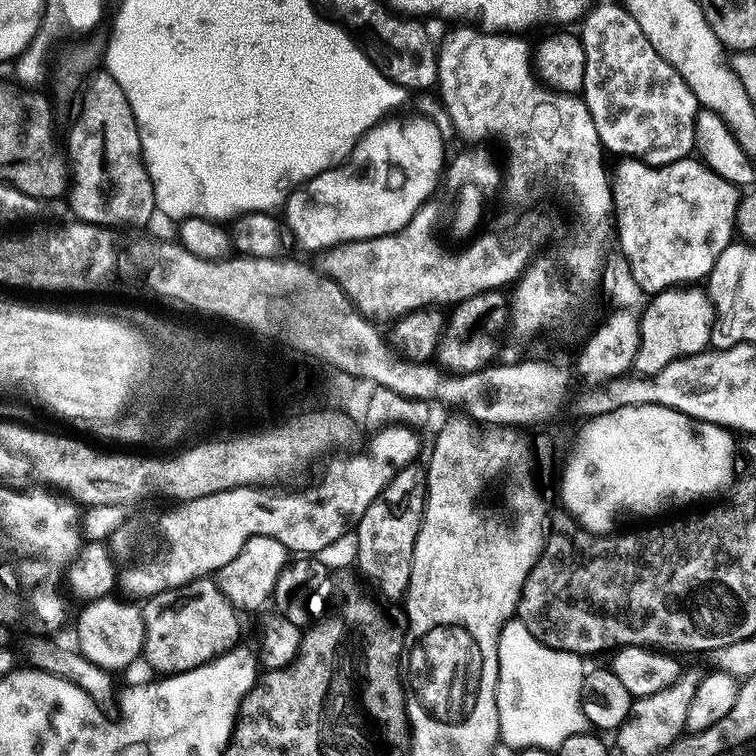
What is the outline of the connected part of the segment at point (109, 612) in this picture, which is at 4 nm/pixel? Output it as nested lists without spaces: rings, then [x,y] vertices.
[[[107,595],[83,605],[84,609],[76,620],[75,647],[94,666],[119,674],[123,668],[141,659],[144,651],[144,613],[139,603],[124,598],[112,599],[111,595]]]

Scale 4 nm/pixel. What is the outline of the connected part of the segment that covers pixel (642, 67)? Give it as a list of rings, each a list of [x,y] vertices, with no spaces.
[[[604,2],[604,10],[591,9],[583,17],[578,29],[580,45],[586,54],[586,70],[584,71],[584,86],[582,99],[590,110],[590,118],[594,118],[594,130],[598,130],[601,145],[612,152],[617,152],[617,157],[642,160],[645,164],[669,164],[675,160],[691,157],[694,152],[694,124],[698,105],[690,86],[682,82],[682,74],[650,46],[650,38],[642,34],[642,26],[634,22],[623,3],[618,2],[614,18],[614,2]]]

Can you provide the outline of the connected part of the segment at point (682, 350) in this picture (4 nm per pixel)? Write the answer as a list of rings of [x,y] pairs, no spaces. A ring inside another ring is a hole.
[[[673,286],[651,297],[648,309],[639,313],[640,345],[634,368],[643,376],[652,376],[680,356],[705,351],[712,339],[714,313],[707,291],[700,286]]]

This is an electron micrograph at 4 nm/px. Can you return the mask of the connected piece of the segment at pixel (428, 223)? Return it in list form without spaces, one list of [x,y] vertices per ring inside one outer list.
[[[429,200],[402,231],[335,245],[323,255],[321,267],[337,281],[355,310],[369,320],[391,321],[414,309],[449,305],[452,296],[448,296],[447,255],[450,250],[432,236],[437,218],[435,201]]]

